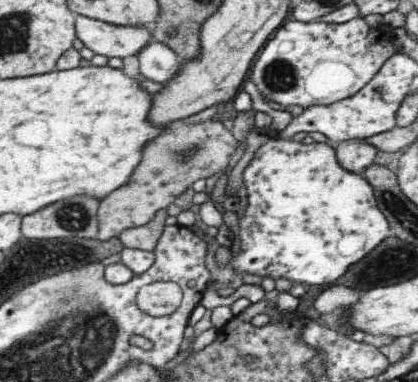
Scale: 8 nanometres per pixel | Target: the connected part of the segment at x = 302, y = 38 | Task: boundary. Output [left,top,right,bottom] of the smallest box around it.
[249,17,396,109]

